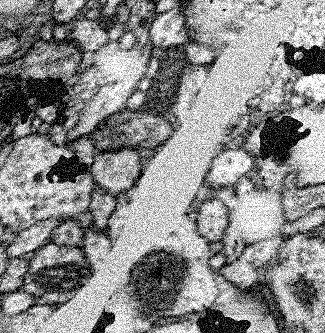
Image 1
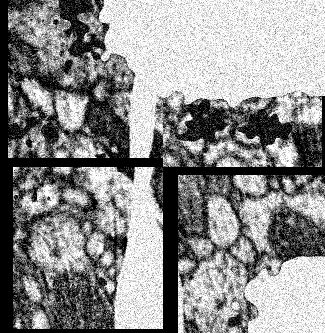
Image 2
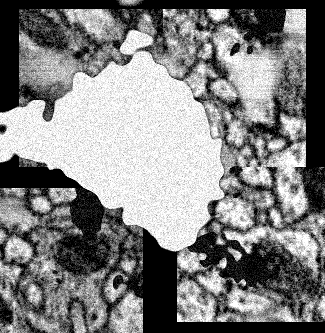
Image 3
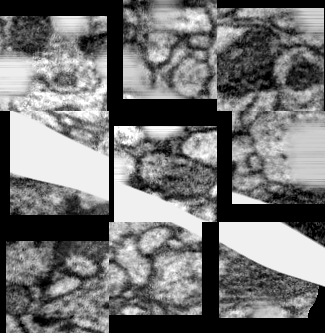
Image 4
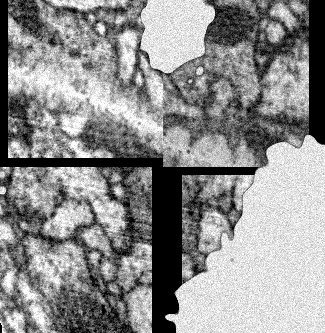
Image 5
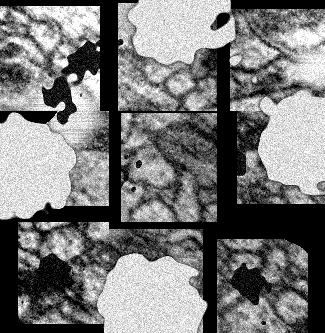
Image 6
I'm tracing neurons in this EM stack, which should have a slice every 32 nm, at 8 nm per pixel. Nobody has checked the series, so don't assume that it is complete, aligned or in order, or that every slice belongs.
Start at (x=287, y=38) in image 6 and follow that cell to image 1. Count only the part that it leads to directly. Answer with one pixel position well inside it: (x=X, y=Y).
(x=173, y=281)

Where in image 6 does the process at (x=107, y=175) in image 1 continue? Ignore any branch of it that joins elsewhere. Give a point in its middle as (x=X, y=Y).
(x=153, y=168)

